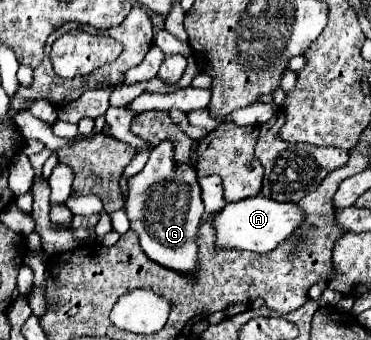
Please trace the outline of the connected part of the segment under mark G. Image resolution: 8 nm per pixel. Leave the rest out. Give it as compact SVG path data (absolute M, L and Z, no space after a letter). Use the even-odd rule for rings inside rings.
M160 143L158 147L152 149L150 159L146 163L146 167L128 179L130 191L128 191L128 199L126 199L126 213L130 219L130 227L138 233L140 237L140 247L144 249L144 253L156 261L158 265L172 269L180 275L194 275L198 271L198 227L202 223L202 213L204 213L204 203L200 199L200 187L198 187L198 177L196 171L188 165L176 165L174 161L174 149L172 145Z

